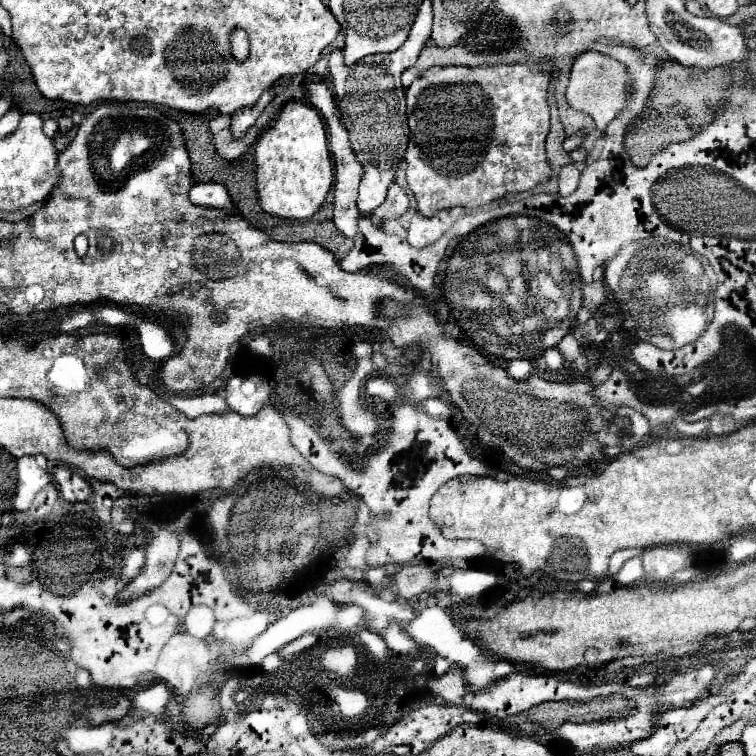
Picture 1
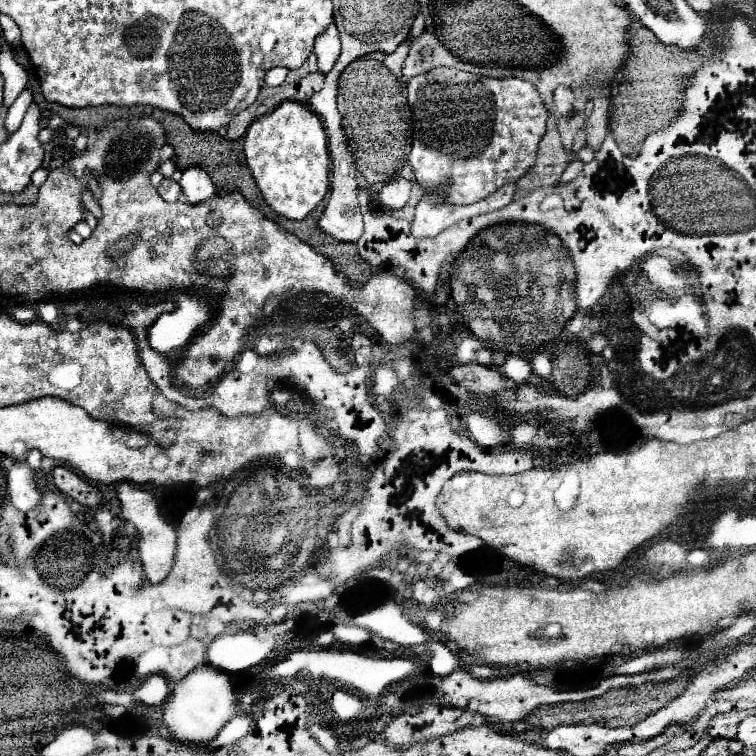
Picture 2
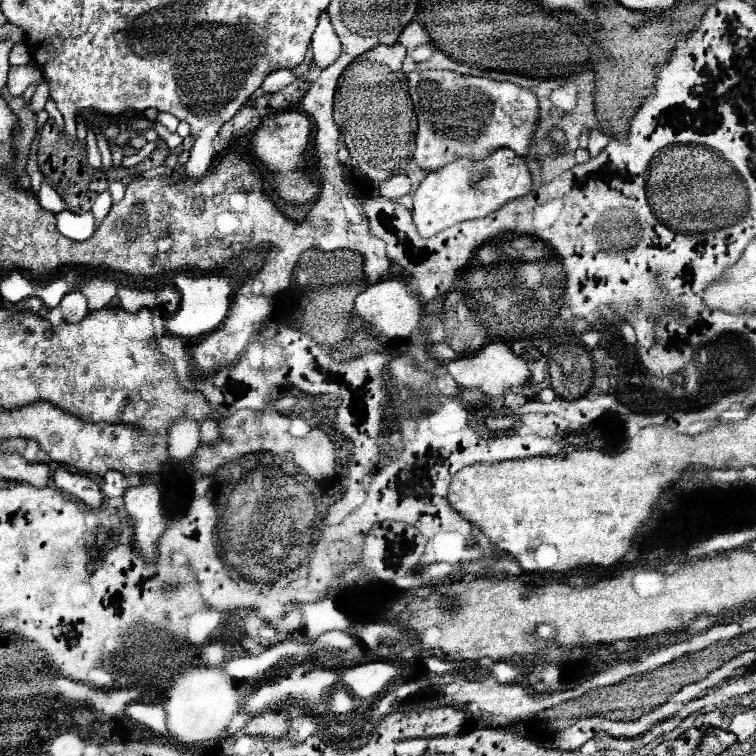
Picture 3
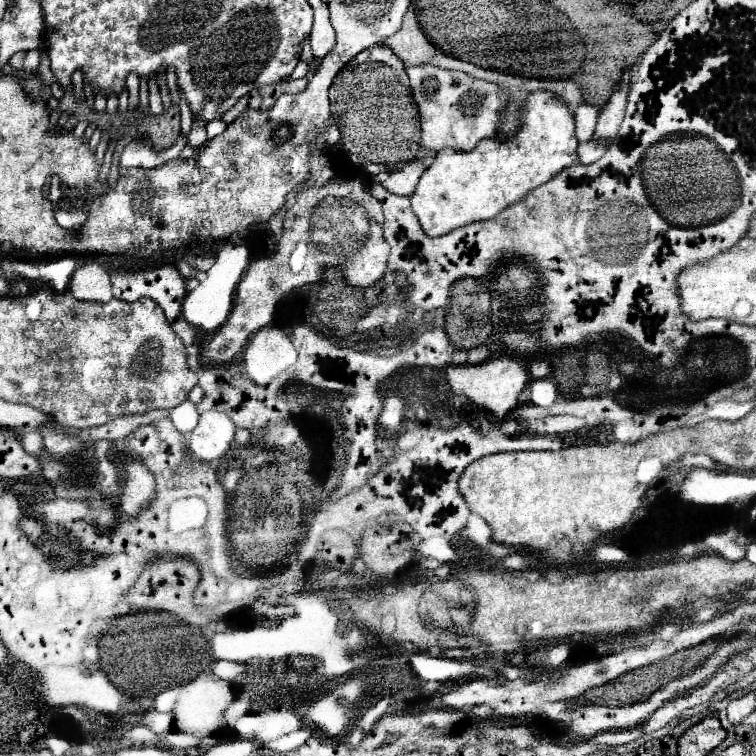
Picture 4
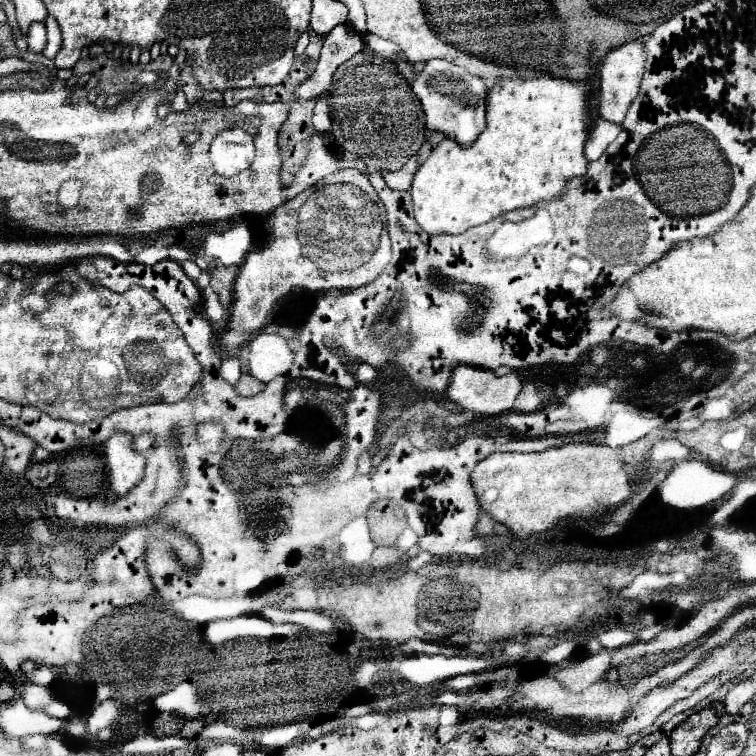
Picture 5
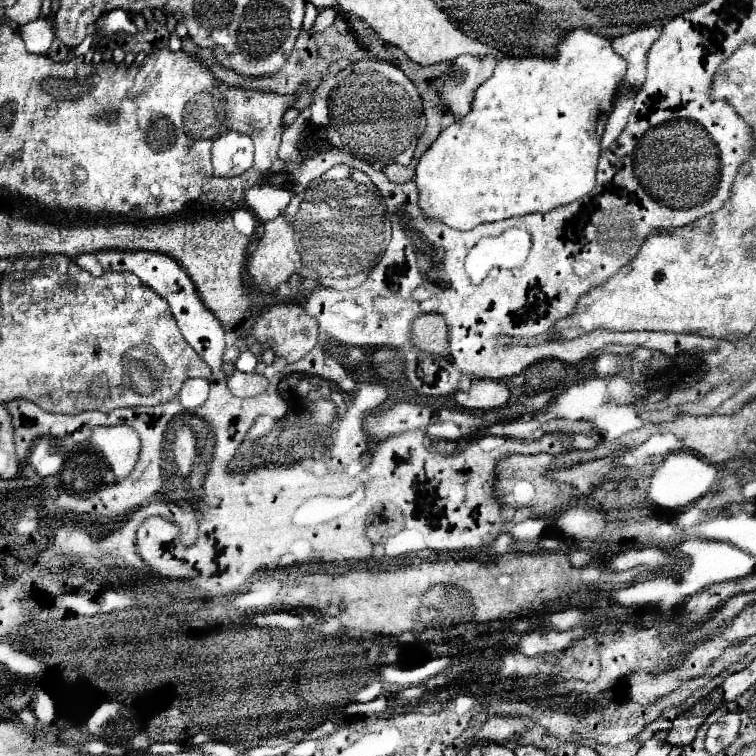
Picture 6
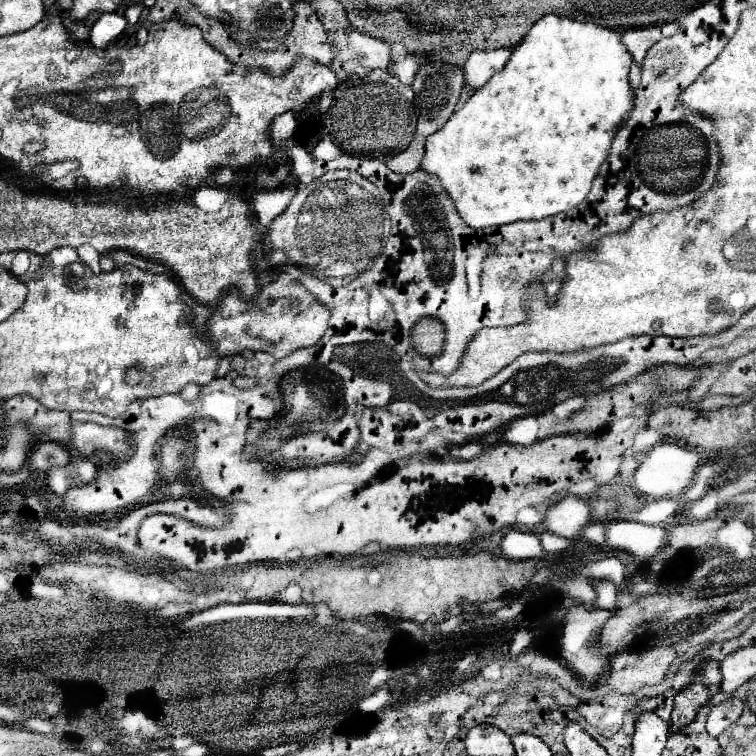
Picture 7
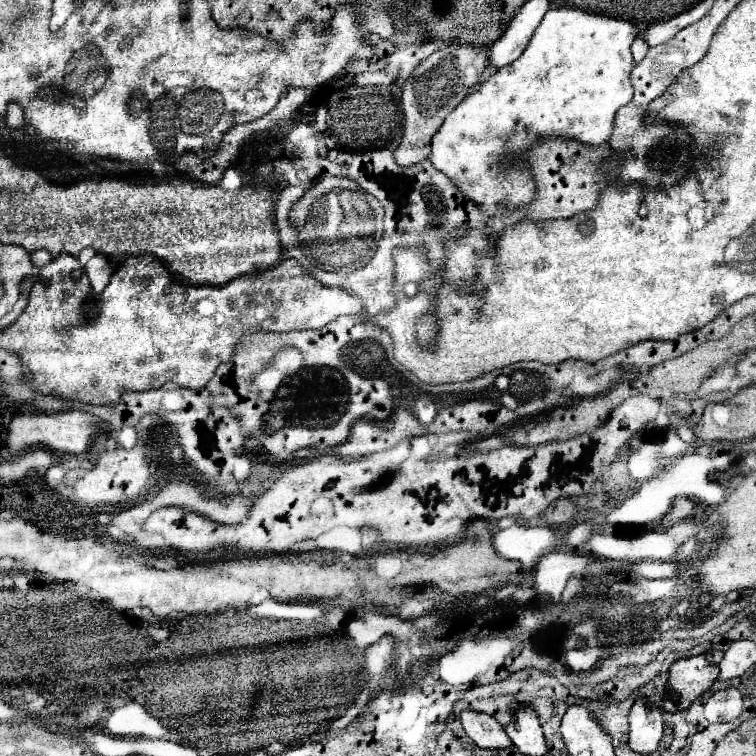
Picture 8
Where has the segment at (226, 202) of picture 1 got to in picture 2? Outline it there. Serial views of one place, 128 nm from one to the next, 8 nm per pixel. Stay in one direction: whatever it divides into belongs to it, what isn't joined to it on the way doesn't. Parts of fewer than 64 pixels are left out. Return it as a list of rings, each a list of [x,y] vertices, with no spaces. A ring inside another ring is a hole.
[[[188,166],[182,170],[180,186],[186,194],[186,200],[190,204],[208,200],[216,194],[216,186],[212,186],[212,180],[208,178],[208,172],[200,166]]]

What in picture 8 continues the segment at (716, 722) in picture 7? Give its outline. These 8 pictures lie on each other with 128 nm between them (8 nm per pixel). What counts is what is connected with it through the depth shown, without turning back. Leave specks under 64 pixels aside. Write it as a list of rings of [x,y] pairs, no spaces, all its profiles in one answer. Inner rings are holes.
[[[730,686],[714,692],[704,704],[708,722],[732,722],[742,712],[742,694],[738,688]]]

